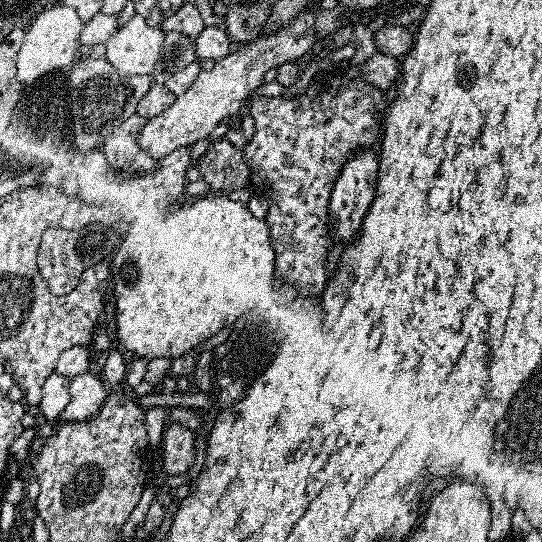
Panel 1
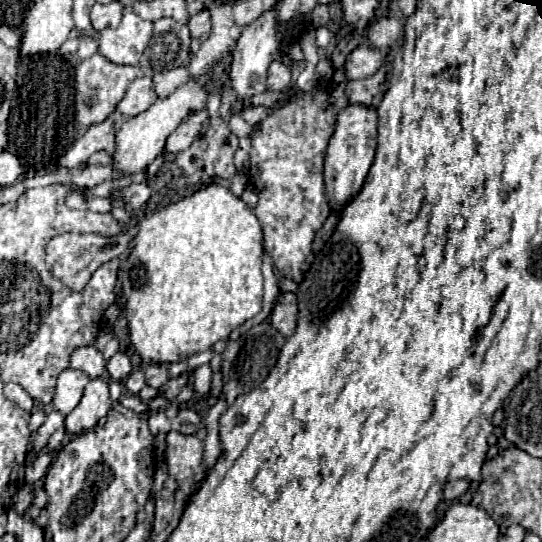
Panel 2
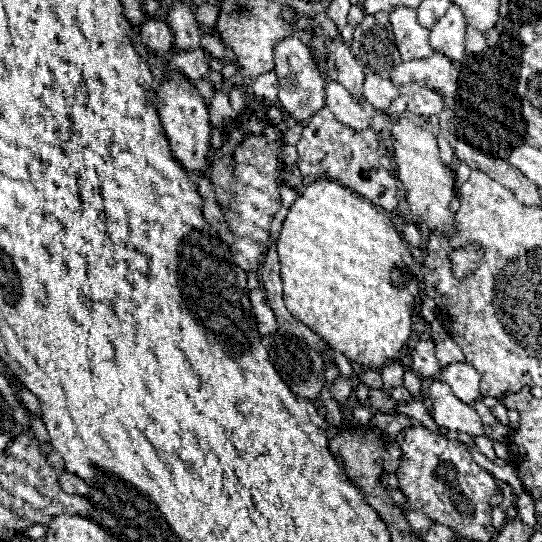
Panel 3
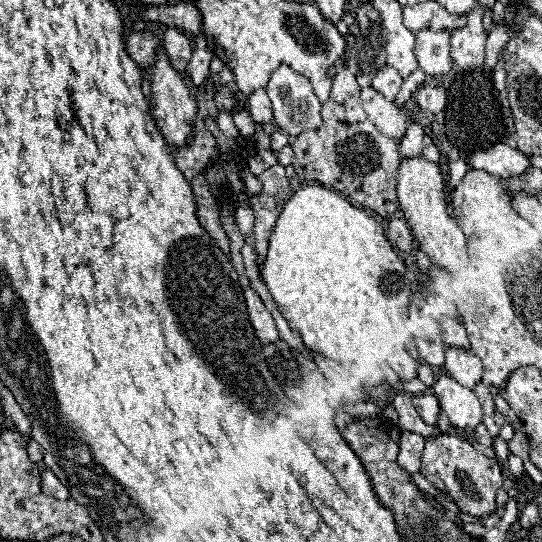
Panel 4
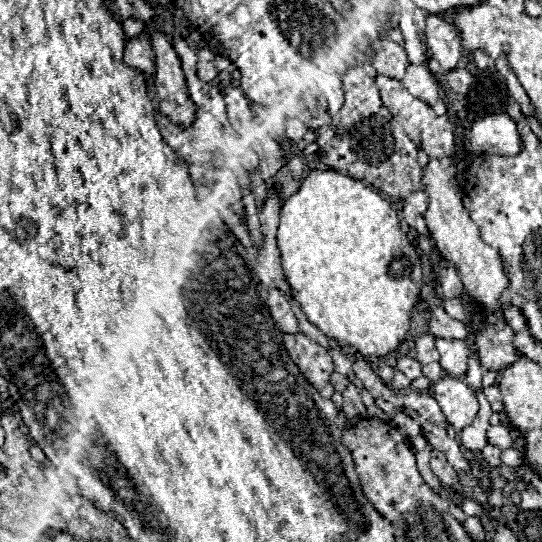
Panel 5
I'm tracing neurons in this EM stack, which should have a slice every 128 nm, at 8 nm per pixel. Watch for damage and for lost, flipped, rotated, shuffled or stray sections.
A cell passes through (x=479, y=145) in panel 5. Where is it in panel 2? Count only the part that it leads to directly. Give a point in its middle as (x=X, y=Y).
(x=0, y=170)

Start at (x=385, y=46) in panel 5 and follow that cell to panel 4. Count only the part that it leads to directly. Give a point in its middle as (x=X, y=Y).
(x=388, y=82)

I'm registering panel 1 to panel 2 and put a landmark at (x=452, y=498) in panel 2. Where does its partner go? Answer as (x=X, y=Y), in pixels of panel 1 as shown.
(x=444, y=492)

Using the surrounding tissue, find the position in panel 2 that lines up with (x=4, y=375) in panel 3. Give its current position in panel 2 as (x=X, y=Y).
(x=537, y=375)

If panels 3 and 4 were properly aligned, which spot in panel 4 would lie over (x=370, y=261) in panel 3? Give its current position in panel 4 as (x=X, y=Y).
(x=362, y=268)

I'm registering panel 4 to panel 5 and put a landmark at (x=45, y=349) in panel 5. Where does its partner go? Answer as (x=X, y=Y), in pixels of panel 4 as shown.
(x=42, y=348)

